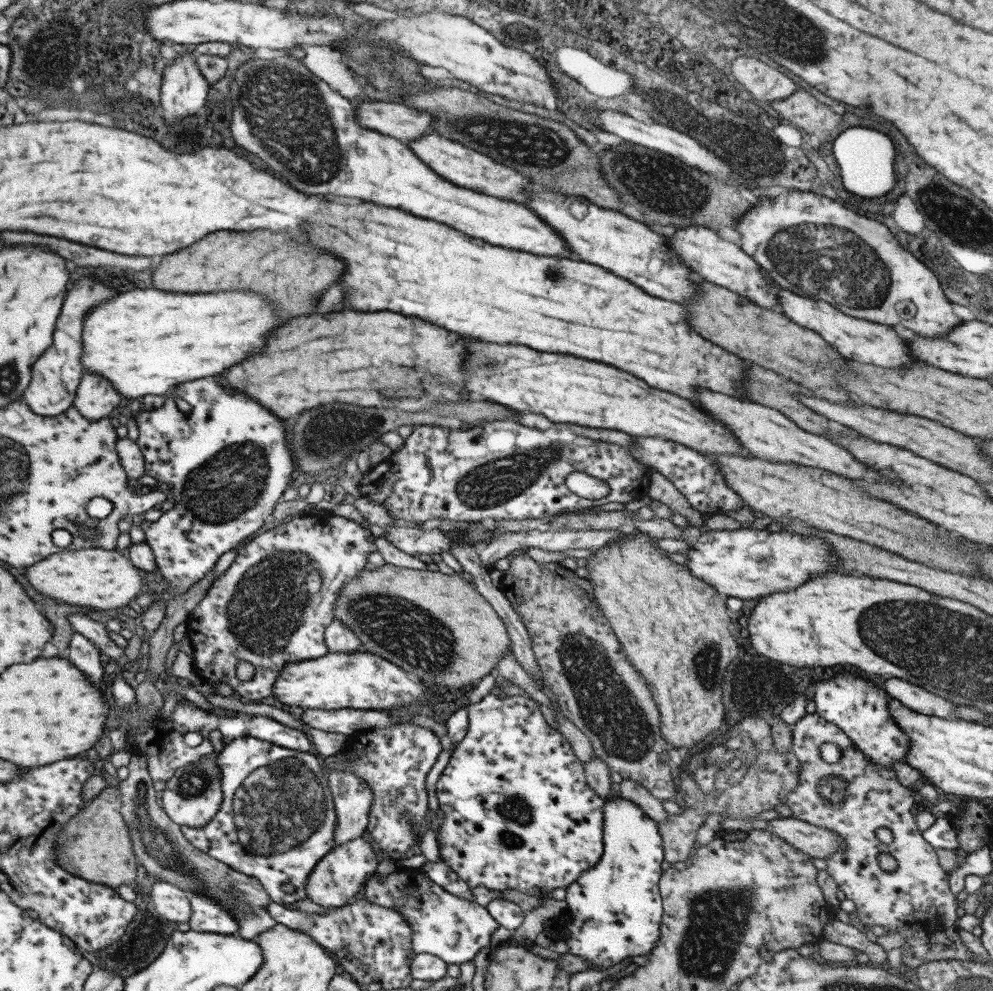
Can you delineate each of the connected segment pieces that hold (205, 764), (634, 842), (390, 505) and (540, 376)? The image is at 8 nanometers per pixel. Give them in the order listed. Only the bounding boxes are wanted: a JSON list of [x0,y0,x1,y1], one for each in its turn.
[[160,751,223,828],[553,792,664,975],[360,420,651,525],[464,341,750,457]]

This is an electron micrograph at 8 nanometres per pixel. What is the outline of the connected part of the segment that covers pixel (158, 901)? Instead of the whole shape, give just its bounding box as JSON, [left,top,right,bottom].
[149,880,192,922]

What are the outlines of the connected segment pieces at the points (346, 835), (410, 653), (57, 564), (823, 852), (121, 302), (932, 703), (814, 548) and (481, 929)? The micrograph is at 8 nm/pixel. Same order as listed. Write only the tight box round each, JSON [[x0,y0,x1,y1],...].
[[326,768,373,846],[334,564,512,690],[26,548,146,610],[766,817,846,859],[82,288,280,400],[884,676,958,720],[684,528,836,600],[361,865,499,965]]

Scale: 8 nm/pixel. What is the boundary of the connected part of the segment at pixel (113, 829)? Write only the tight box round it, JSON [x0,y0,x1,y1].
[54,786,140,889]

